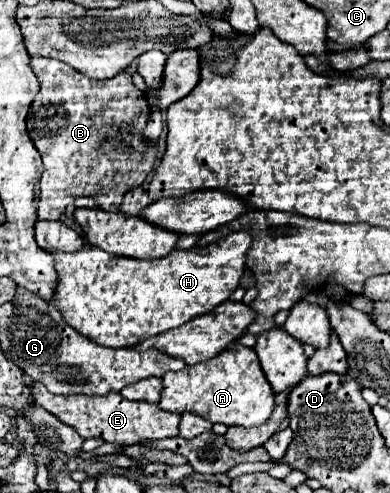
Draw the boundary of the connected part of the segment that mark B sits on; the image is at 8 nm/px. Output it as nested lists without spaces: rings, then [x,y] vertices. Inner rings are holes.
[[[32,58],[30,66],[40,80],[40,92],[36,94],[26,118],[28,134],[44,160],[38,218],[62,220],[64,208],[72,204],[76,196],[94,196],[102,210],[116,212],[122,204],[122,196],[146,180],[158,156],[158,140],[144,138],[144,128],[152,112],[146,94],[132,84],[128,72],[120,72],[114,78],[96,82],[54,58]]]

